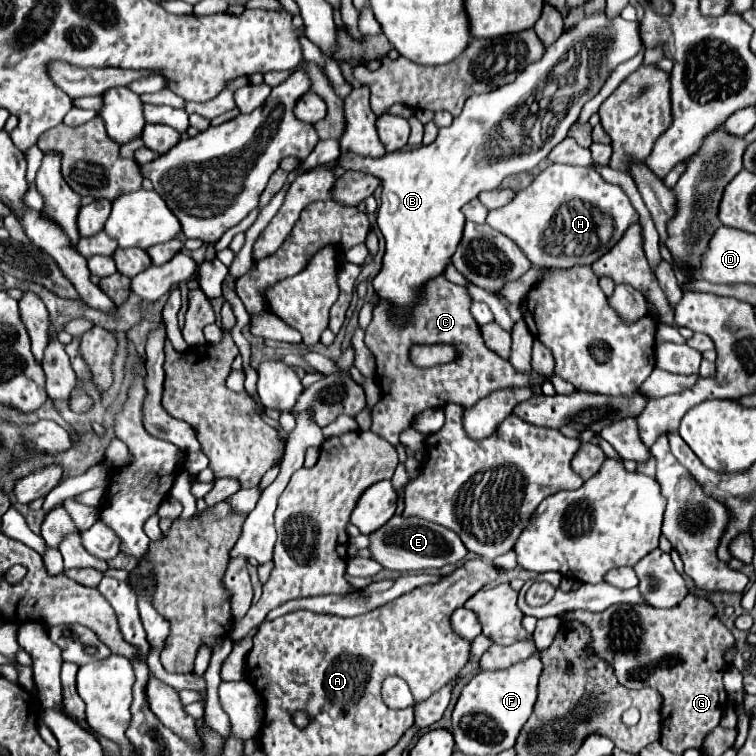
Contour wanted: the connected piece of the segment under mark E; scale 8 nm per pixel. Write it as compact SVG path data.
M395 514L395 518L387 522L387 526L377 530L369 538L371 538L373 558L387 570L421 572L429 568L455 564L467 556L467 548L463 546L459 534L455 534L453 530L435 522L419 520L419 518L403 518L401 514Z

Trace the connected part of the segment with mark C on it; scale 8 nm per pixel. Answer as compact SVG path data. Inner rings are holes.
M443 276L431 280L423 290L423 302L415 306L413 320L409 326L393 326L389 322L387 304L377 304L373 310L373 320L365 332L365 344L377 360L377 380L383 388L381 402L375 404L371 430L391 442L399 444L399 432L411 426L413 418L427 408L441 408L449 402L461 404L465 408L475 406L487 394L499 388L513 386L541 386L549 378L537 372L517 372L507 360L499 358L489 350L479 334L479 324L471 316L471 296L465 286L451 284ZM415 344L453 344L457 350L455 362L437 364L431 368L419 368L411 362L409 350Z

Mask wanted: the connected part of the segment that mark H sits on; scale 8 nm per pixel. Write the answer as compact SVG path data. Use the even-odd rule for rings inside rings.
M551 164L527 188L517 192L513 202L491 210L487 216L491 228L509 236L531 264L541 268L593 264L607 254L637 220L639 214L619 186L605 182L595 168L569 164Z

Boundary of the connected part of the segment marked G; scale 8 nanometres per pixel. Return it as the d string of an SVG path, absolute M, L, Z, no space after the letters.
M689 592L677 606L667 610L643 604L615 604L603 612L585 612L585 610L569 612L565 618L579 620L591 628L593 642L589 646L589 652L605 658L615 668L615 674L619 682L623 682L623 686L631 690L639 690L641 686L659 690L659 694L663 696L663 714L665 714L663 730L669 730L669 734L661 734L663 748L675 754L683 754L687 748L699 748L705 734L719 724L723 708L727 704L723 674L729 666L723 660L723 652L735 644L735 638L719 620L711 600L697 598Z

